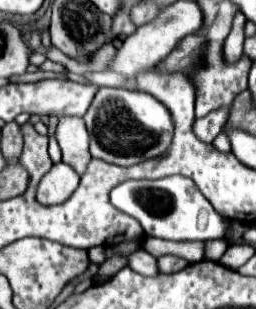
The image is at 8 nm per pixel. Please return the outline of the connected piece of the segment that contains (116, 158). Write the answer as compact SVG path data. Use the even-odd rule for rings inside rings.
M99 88L83 116L91 136L91 156L117 166L133 166L161 156L173 138L173 122L165 106L141 90Z

